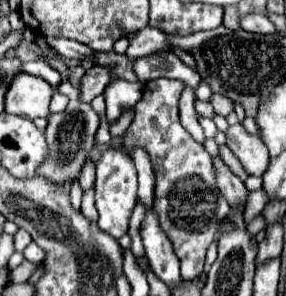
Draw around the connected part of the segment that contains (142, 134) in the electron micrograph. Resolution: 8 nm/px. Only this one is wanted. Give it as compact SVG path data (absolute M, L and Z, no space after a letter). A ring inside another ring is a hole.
M155 79L145 85L143 99L135 105L135 119L125 135L125 145L131 139L139 139L147 147L151 161L155 163L155 211L159 215L163 231L167 231L175 255L181 261L181 277L193 279L203 273L207 247L213 243L221 221L231 213L229 203L215 187L215 175L211 171L211 155L201 143L183 129L179 121L179 97L183 83L177 79Z

